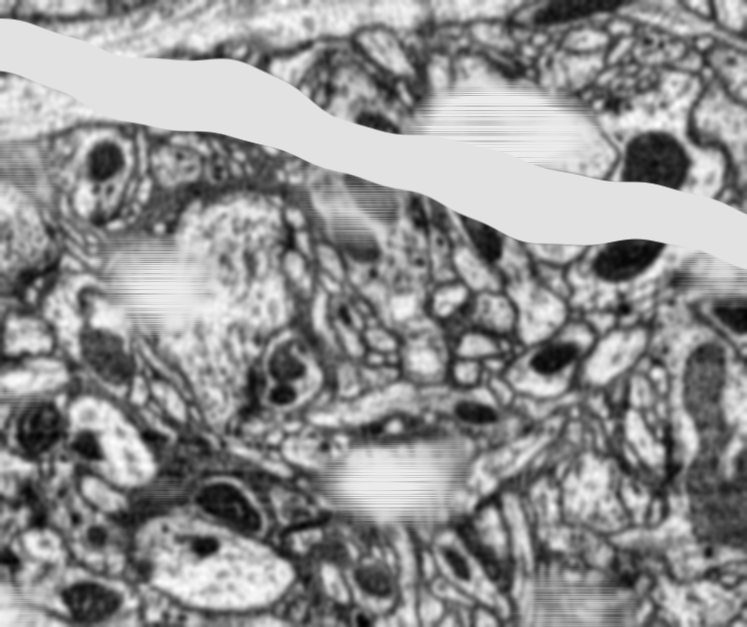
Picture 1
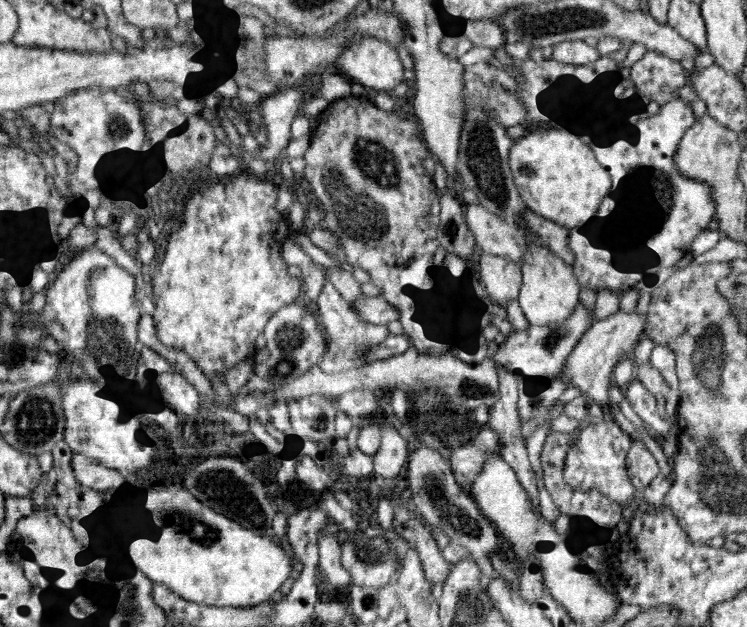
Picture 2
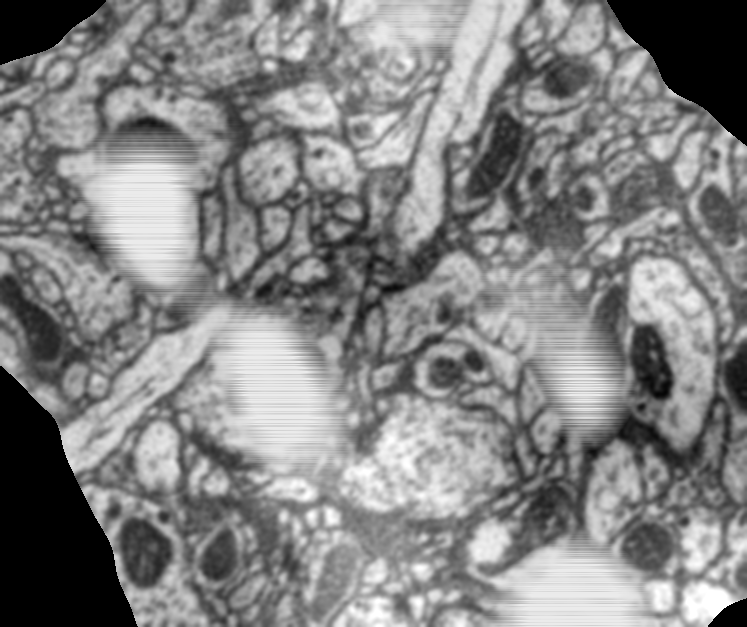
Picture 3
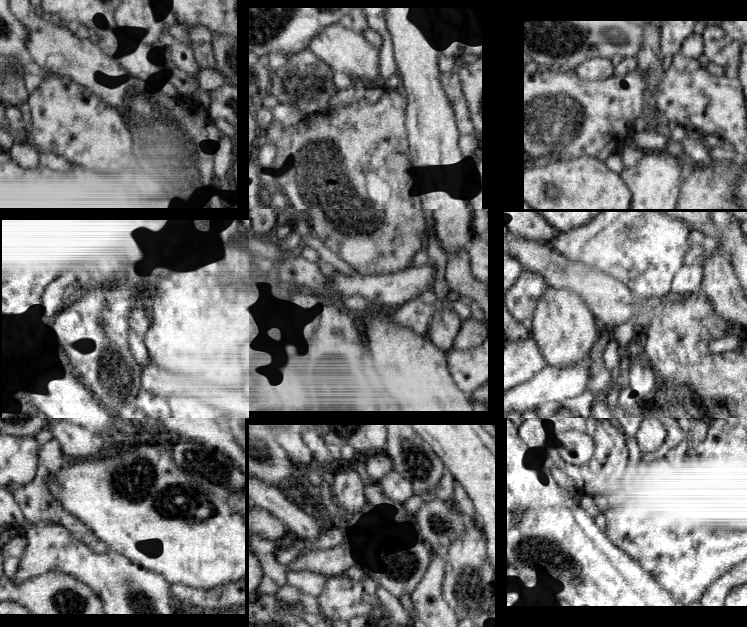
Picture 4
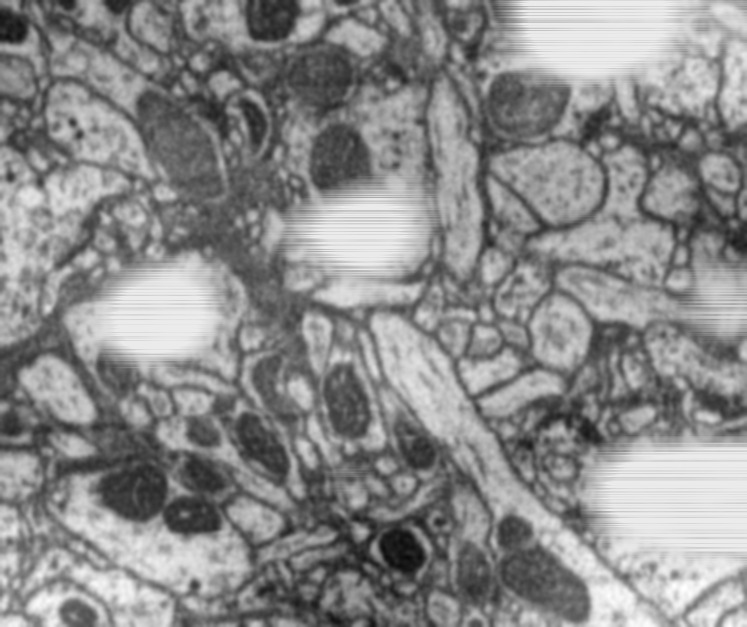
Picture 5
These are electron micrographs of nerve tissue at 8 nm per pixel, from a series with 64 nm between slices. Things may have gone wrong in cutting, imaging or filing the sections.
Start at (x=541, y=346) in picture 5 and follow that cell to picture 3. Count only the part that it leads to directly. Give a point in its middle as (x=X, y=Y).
(x=267, y=170)

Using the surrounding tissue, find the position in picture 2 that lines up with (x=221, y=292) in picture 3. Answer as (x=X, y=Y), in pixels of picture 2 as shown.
(x=473, y=196)

